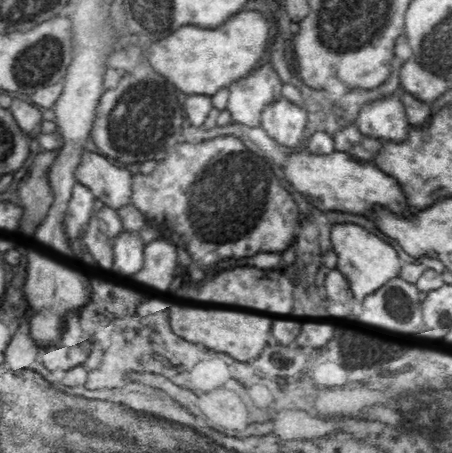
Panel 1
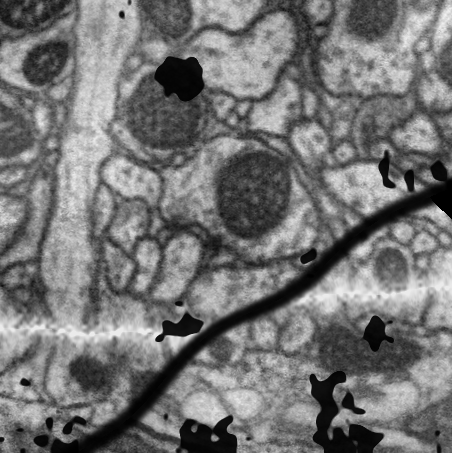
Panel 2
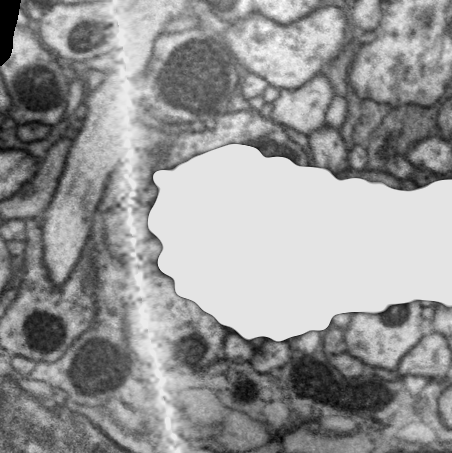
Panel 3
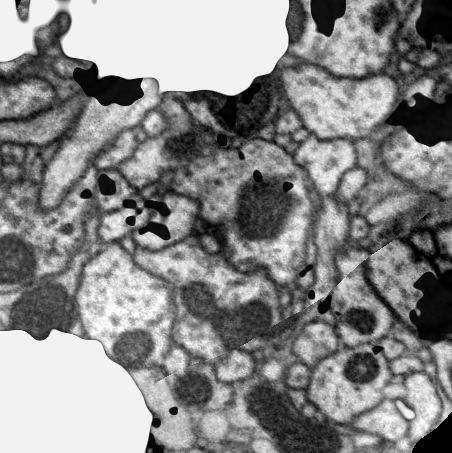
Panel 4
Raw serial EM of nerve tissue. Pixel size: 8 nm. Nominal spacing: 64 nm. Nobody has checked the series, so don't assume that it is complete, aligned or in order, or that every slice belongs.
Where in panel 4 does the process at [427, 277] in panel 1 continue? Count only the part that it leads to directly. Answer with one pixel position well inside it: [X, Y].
[409, 364]

